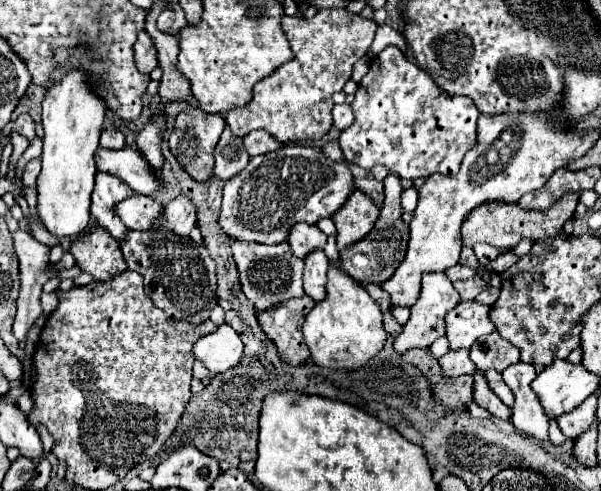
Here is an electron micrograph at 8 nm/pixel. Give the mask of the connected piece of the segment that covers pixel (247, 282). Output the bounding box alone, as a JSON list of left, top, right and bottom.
[231,240,303,310]

